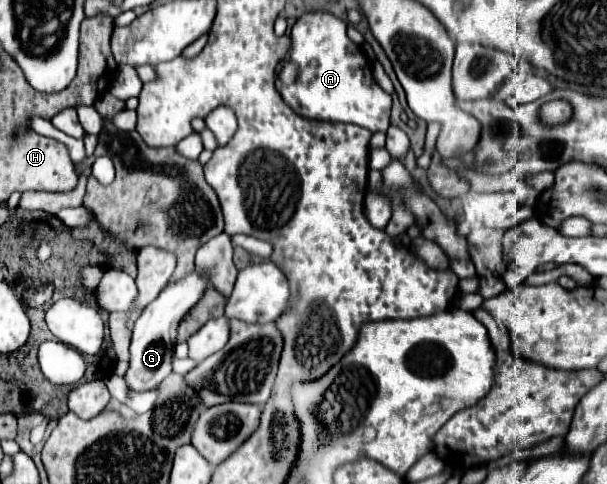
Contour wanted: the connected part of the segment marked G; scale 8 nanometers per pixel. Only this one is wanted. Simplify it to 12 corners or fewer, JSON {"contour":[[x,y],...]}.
{"contour":[[196,271],[168,285],[140,315],[124,375],[152,391],[172,371],[176,329],[200,301]]}

